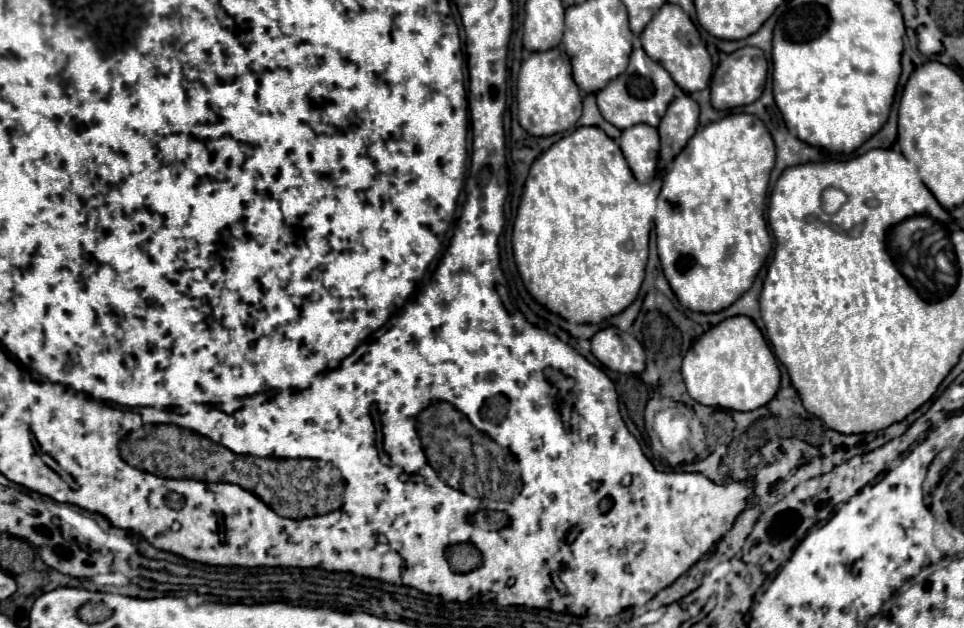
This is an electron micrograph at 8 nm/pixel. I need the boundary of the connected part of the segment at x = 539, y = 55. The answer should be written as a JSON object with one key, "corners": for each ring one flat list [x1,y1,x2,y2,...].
{"corners":[[558,48,532,52,522,62,516,86,516,100,520,126,532,136,552,136,572,128,582,114,582,96,572,78,570,60,564,56,564,52,560,52]]}

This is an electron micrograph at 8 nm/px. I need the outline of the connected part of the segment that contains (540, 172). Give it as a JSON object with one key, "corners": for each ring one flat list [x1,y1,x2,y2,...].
{"corners":[[580,126,580,128,576,128,572,134,564,136,558,142,554,142,546,152,542,152,534,160,534,164,530,168,530,174,526,178,526,184,524,184,524,194,522,194,520,206,518,206,518,216,516,216,514,232,512,232,512,246,514,246,514,260,516,260,516,266,518,266,518,272,520,272,520,278,526,286,526,290,542,306,546,306,554,314,560,314,568,322,598,324,608,316,620,314,626,306,630,306,636,300,640,284,644,280,644,268,646,268,646,260,648,260,648,238,650,238,650,228,652,228,652,220,648,216,640,214,638,208,634,208,636,206,634,200,636,200,638,190,640,190,640,184,636,182,632,170,628,170,628,164,624,162,624,154,620,154,618,144,612,138,608,138,608,134,598,126]]}

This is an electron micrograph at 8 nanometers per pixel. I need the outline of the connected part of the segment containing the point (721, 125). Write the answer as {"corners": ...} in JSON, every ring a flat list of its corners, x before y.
{"corners":[[736,112,700,126,684,150,668,164,654,226,664,276,684,308,694,312,718,312,730,306,752,286,758,270,770,255,772,238,764,220,764,206,775,150,772,136,758,116]]}

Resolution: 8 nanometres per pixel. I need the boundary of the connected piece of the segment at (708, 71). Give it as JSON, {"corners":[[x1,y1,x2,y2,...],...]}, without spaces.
{"corners":[[666,2,654,14,652,22,648,22,644,32,640,34,640,40,646,54,652,60,660,62,668,70,668,74,672,74,672,80,680,86,680,90,692,94,708,88,708,82,712,78,712,58,700,38,700,32,696,30,690,16,680,6]]}

